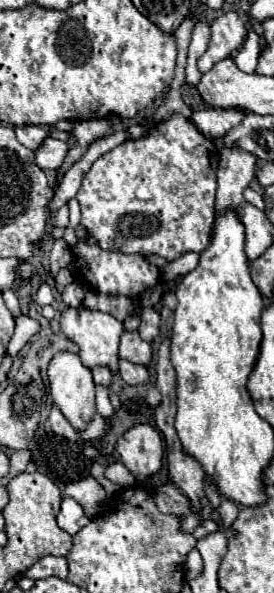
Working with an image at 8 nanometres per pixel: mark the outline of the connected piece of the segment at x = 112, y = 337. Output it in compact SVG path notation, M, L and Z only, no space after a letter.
M66 307L60 317L60 329L68 339L72 339L80 347L78 355L86 367L92 369L96 365L106 365L116 373L118 341L120 341L120 335L124 333L124 325L116 317L88 307Z

